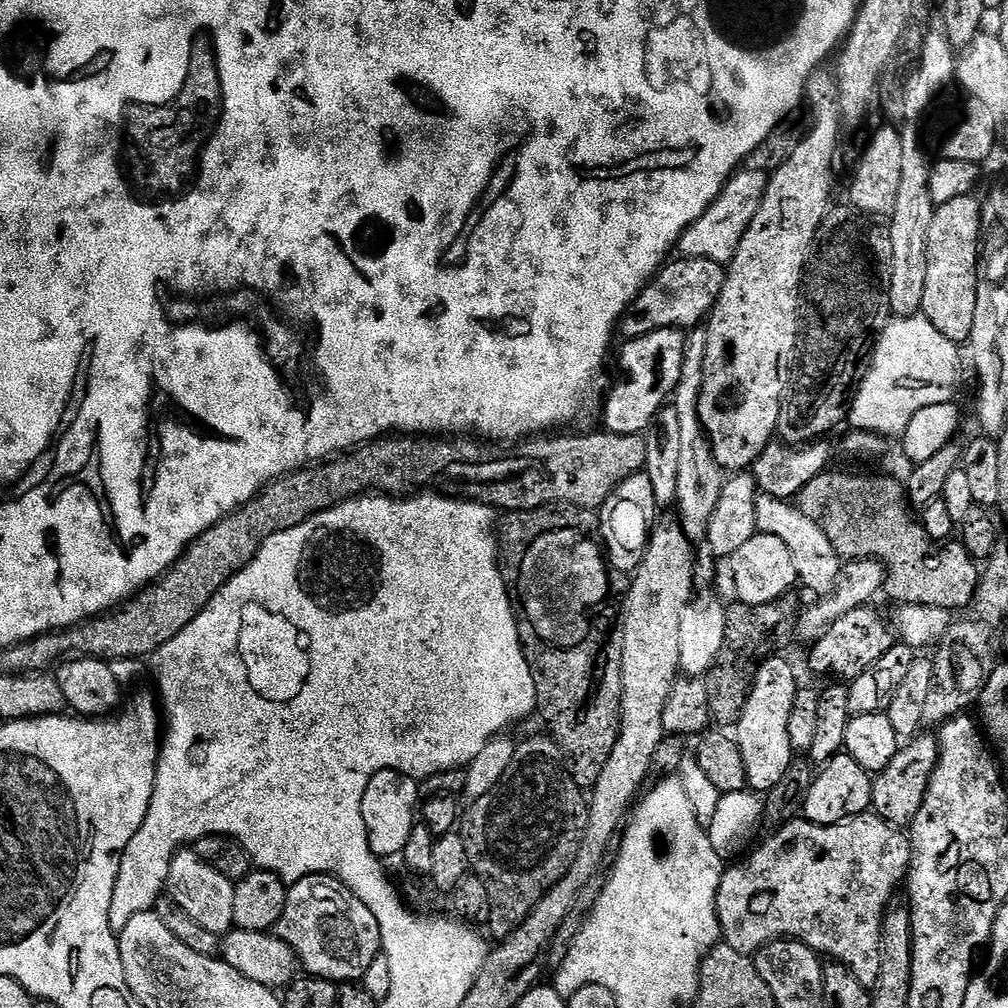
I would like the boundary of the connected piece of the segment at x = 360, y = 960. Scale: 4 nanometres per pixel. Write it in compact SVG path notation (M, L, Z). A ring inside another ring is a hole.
M307 876L291 885L286 910L282 910L282 918L278 918L274 935L295 950L299 967L307 975L337 982L363 981L370 962L382 952L374 914L334 876Z

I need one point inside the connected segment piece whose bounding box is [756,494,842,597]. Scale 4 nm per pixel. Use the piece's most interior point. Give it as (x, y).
(817, 565)

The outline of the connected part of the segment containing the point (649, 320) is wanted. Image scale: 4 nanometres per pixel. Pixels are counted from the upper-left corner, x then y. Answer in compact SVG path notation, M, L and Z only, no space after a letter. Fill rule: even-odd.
M676 258L665 263L625 310L618 325L619 335L633 340L654 330L691 330L697 327L711 313L716 300L722 294L725 279L725 265L710 258Z

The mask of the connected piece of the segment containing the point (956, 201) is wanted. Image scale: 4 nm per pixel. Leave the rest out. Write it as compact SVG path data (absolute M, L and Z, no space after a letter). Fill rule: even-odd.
M975 195L953 198L932 213L930 234L926 234L926 290L920 312L942 338L967 345L977 309L979 264L982 247L980 224L976 221Z

